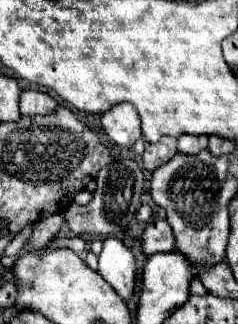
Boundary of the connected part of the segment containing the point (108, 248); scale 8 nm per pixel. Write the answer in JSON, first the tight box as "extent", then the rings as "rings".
{"extent":[97,236,135,298],"rings":[[[109,236],[103,242],[97,272],[115,288],[121,298],[131,298],[135,286],[135,258],[131,250],[115,236]]]}

